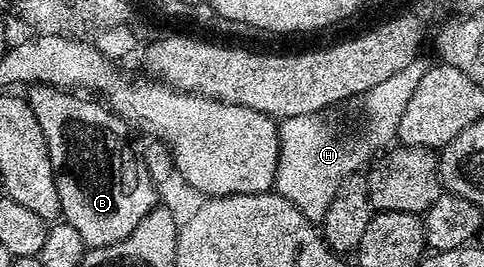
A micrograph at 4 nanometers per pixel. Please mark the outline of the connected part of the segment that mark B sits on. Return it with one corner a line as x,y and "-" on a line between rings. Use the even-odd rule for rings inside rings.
42,85
32,86
30,91
31,108
47,138
62,218
81,233
88,248
113,245
129,237
157,206
157,184
127,144
128,124
101,104
78,99
78,94

